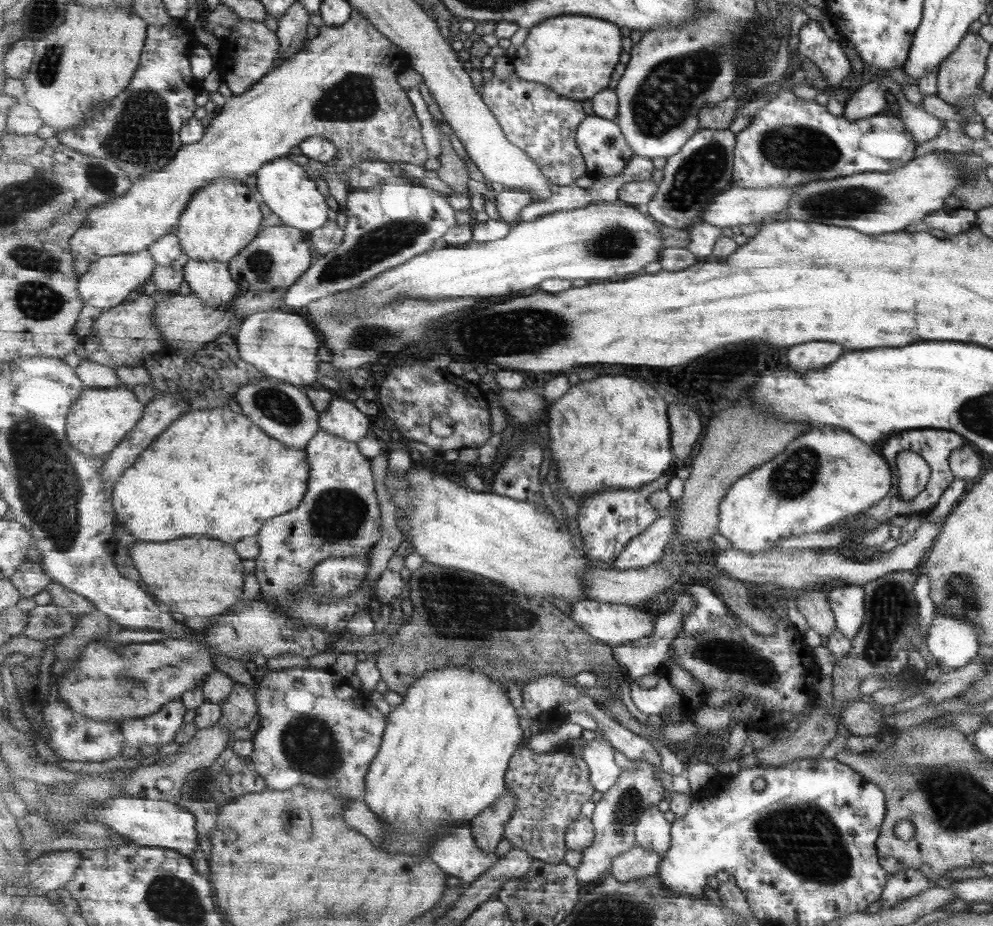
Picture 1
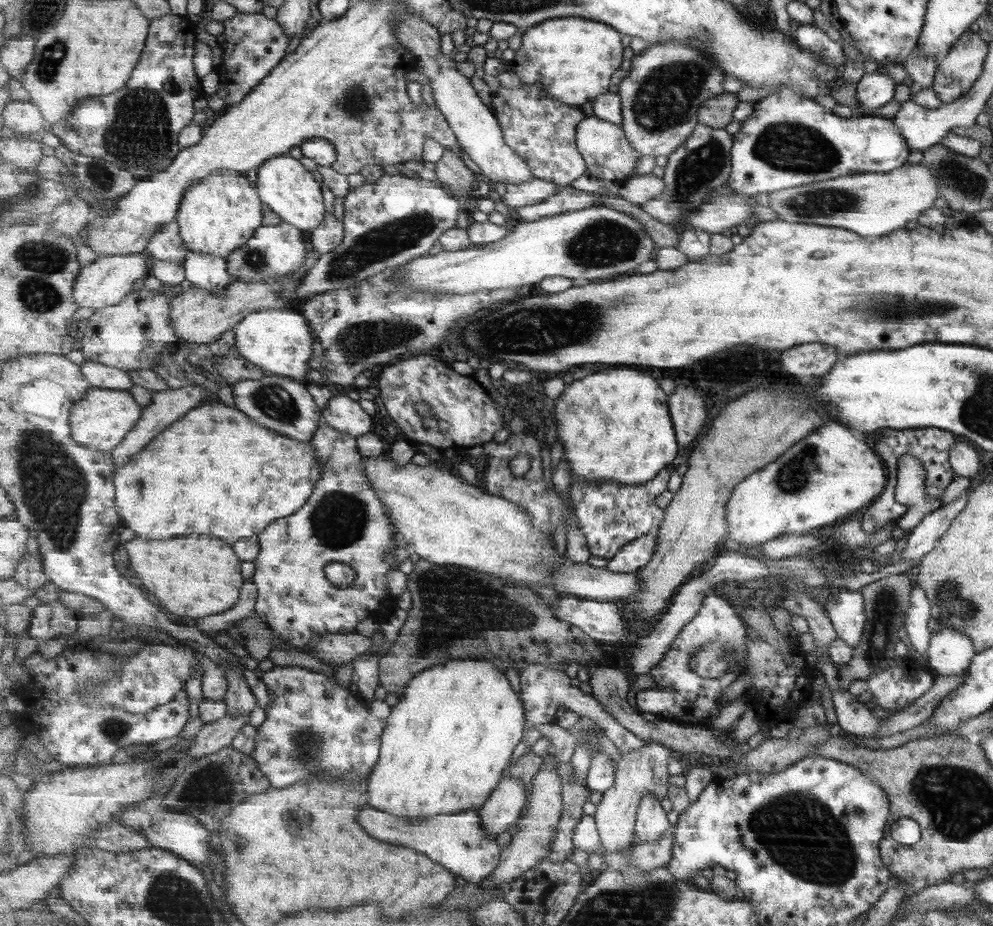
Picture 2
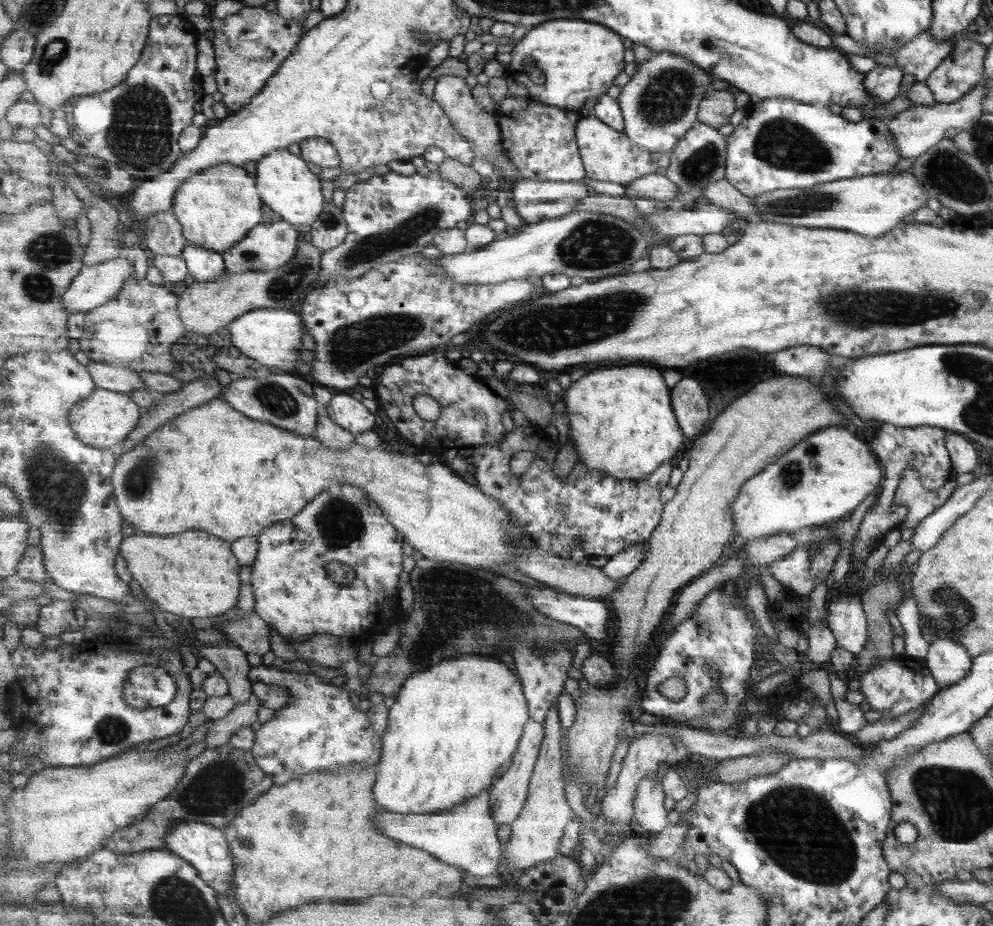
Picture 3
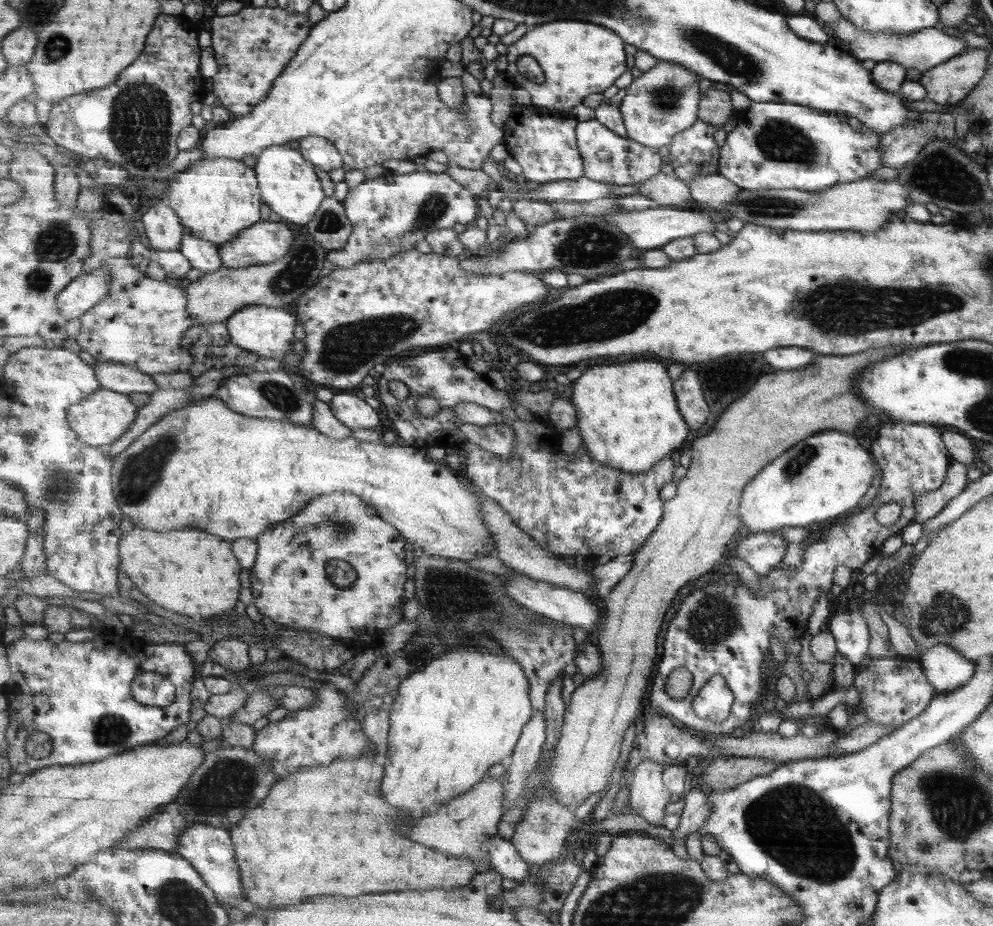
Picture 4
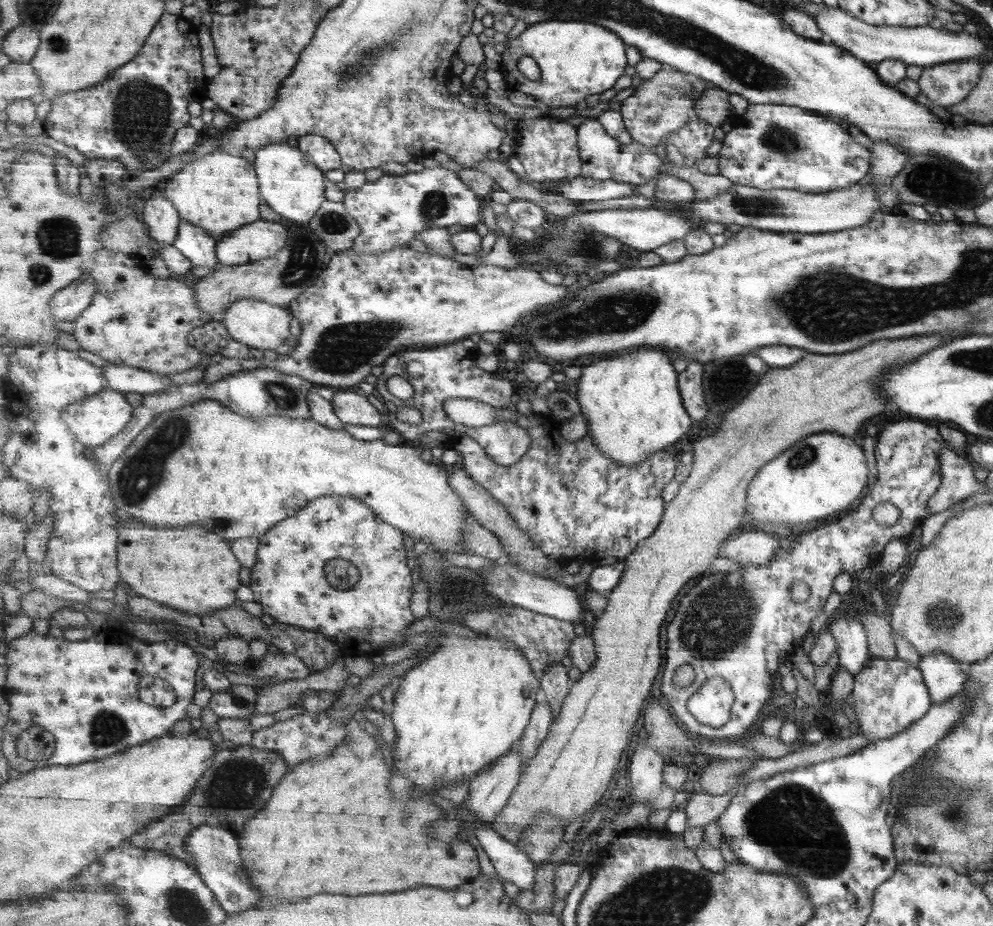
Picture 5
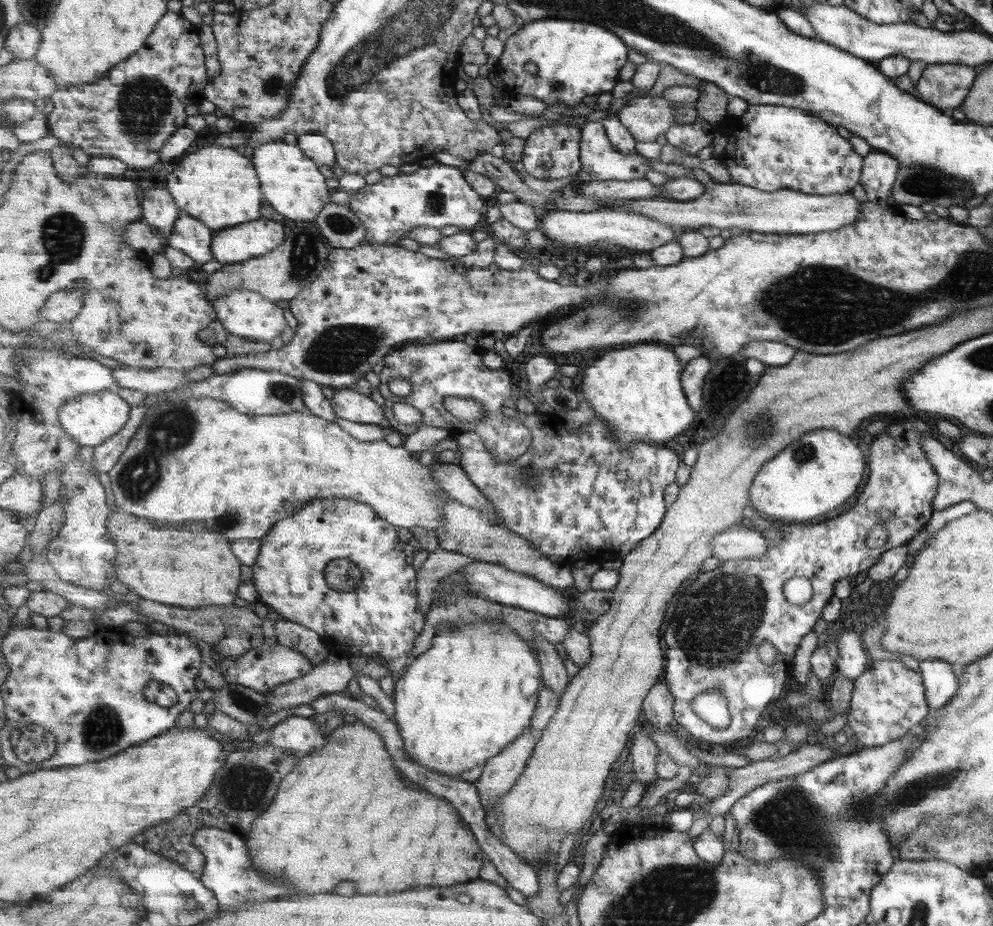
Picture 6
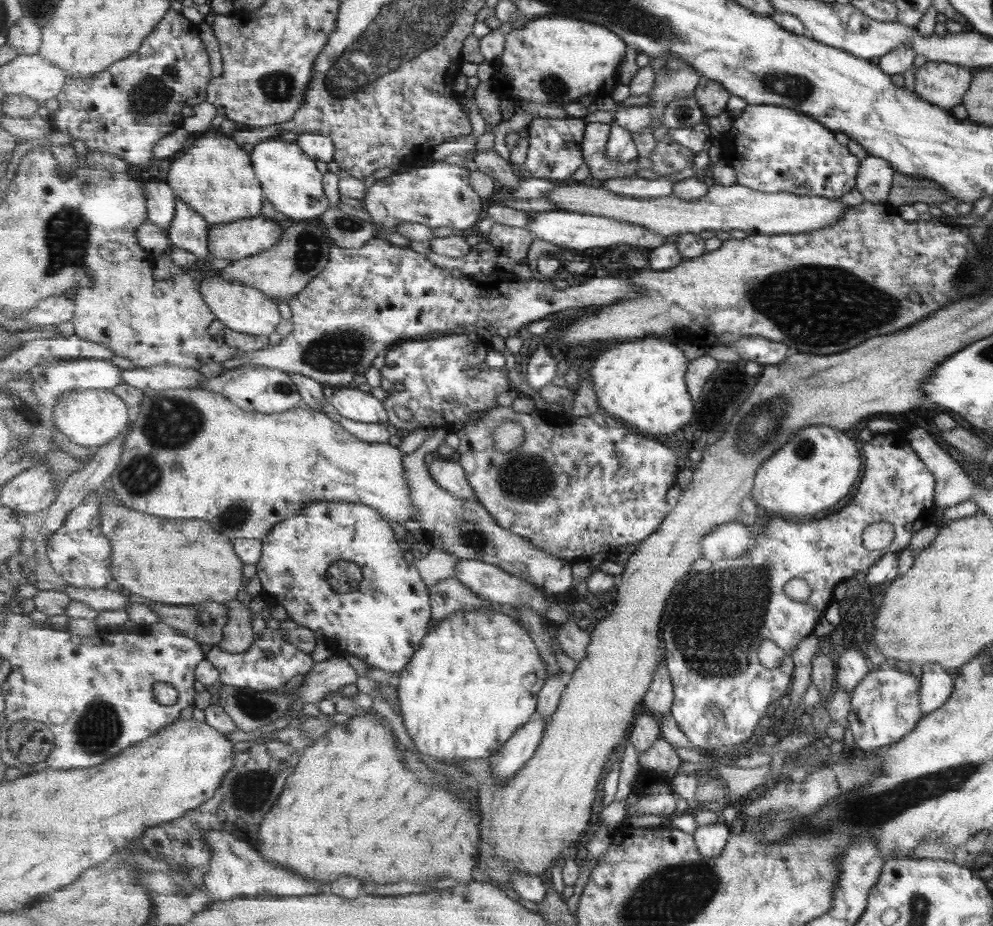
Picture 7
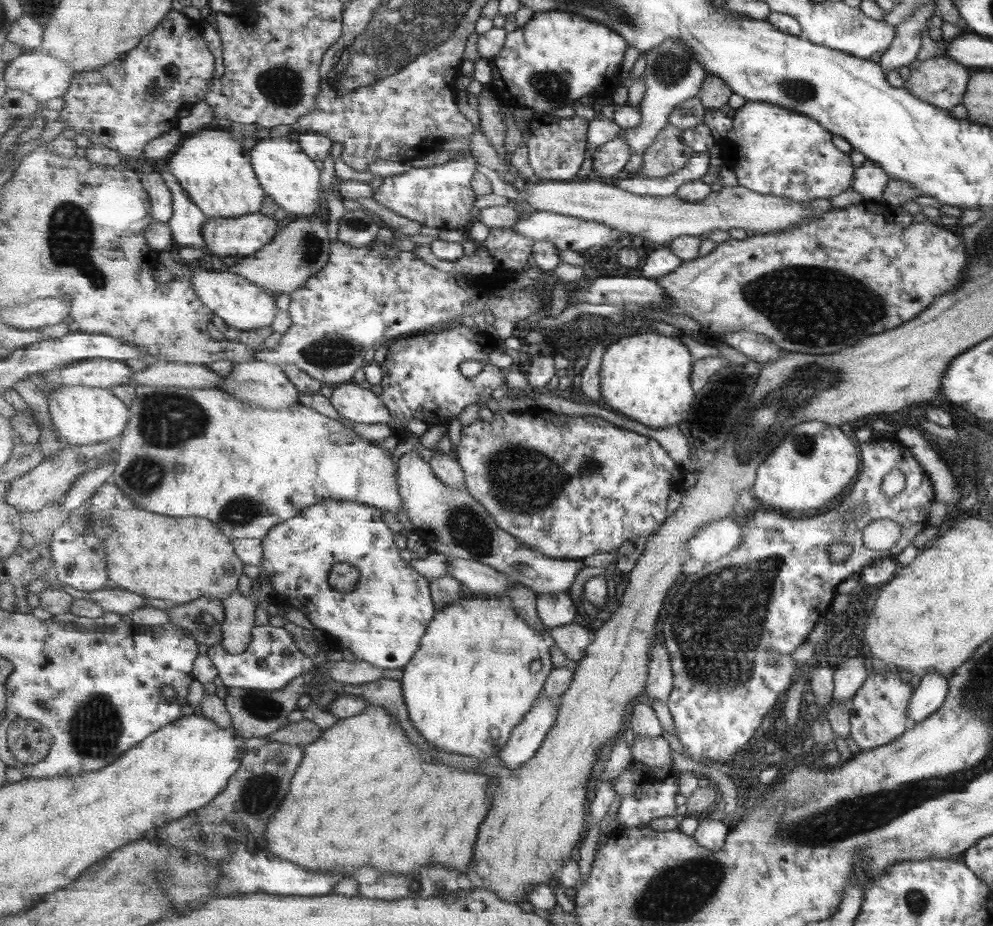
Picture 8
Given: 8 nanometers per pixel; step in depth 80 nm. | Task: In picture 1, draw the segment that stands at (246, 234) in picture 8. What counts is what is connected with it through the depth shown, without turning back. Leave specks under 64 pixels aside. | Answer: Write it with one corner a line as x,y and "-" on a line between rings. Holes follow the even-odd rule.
269,226
230,262
230,271
241,290
259,294
265,290
293,287
314,264
313,246
302,230
292,226

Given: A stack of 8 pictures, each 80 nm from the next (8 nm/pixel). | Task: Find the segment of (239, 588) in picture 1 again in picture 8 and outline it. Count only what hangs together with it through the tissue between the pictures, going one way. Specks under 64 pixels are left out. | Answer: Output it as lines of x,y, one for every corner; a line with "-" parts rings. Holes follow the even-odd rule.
111,480
105,483
105,485
95,493
95,497
91,498
90,504
86,507
89,509
90,527
92,531
95,531
95,536
101,538
101,542
107,552
110,579
117,584
118,588
134,592
139,596
147,596
147,598
160,598
163,601
171,602
173,605
187,604
188,602
193,602
204,596
211,599
225,600
225,598
229,598
237,588
239,588
239,578
243,576
244,562
242,558
236,554
234,544
231,544
231,540
229,540
229,538
221,532
221,528
215,526
211,520
207,520
207,518
167,518
167,516
159,516
159,514
141,510
141,508
138,508
135,502
131,501
131,498
127,497

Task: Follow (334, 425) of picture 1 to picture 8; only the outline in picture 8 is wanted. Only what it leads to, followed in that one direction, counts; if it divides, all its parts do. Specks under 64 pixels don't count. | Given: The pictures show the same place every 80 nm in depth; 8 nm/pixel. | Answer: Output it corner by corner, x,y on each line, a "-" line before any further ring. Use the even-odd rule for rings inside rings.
355,382
339,384
330,397
336,410
350,422
391,424
392,414
381,395

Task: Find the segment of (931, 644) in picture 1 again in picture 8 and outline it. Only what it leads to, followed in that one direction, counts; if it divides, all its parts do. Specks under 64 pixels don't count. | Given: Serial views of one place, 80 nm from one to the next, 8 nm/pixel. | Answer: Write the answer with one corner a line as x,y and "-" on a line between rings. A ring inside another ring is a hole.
927,669
926,673
920,676
919,684
917,684
917,688
912,692
912,698
909,701
908,711
906,712
910,724
921,722
924,718
929,717
931,713
941,708
942,702
947,699
946,695
949,693
948,681
947,678
933,669

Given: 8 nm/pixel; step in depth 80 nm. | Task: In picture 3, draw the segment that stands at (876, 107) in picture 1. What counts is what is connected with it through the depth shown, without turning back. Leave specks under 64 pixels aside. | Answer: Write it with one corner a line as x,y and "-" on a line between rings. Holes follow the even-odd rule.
877,64
872,70
864,75
866,94
878,104
885,104
899,94
899,83
903,72
897,67
889,68

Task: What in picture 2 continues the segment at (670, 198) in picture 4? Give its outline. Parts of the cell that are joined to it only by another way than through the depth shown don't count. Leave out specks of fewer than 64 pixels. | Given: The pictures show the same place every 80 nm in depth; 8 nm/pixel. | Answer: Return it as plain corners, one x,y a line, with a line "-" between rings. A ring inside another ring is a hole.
651,173
647,176
633,176
625,180
618,185
616,194
633,204
640,205
659,196
665,187
663,177
659,178

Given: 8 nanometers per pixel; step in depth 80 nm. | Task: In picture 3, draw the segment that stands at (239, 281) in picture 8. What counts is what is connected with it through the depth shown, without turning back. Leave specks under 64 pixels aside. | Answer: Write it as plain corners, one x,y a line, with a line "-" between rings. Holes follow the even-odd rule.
271,307
252,310
232,322
229,331
234,345
249,358
281,373
293,375
298,372
297,362
301,360
298,352
303,348
303,332
307,332
298,309

